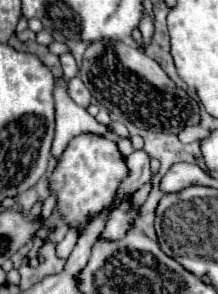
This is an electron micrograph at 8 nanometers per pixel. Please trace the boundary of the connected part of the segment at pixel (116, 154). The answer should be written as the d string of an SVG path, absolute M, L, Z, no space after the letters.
M81 133L73 137L61 153L55 171L49 177L49 191L57 197L57 215L65 221L67 227L83 233L87 223L91 223L103 211L109 211L105 229L101 231L99 239L121 241L127 231L135 229L135 219L139 215L139 209L133 209L131 195L117 203L119 185L127 179L127 175L129 167L115 141L105 139L97 133Z

